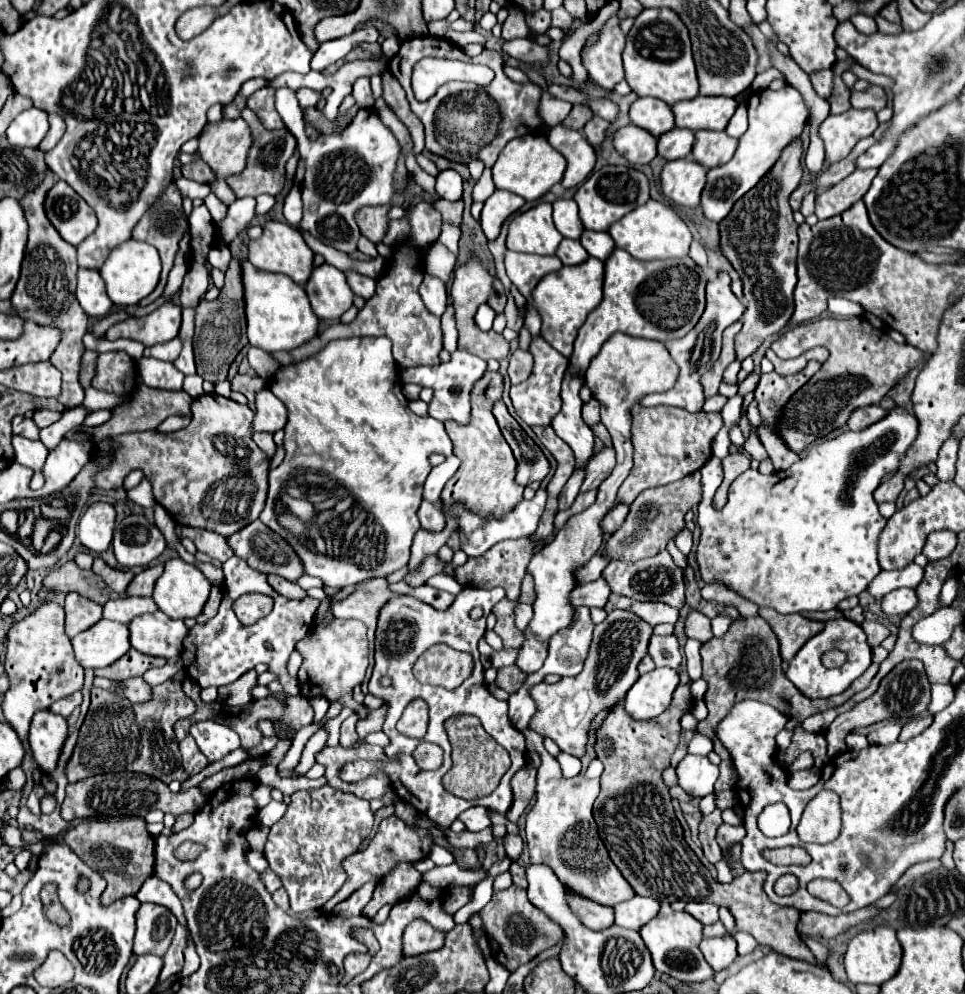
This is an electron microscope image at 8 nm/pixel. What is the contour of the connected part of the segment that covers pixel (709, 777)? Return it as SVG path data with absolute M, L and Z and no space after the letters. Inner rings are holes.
M686 755L676 767L678 785L692 797L706 797L714 793L714 783L718 775L718 767L712 765L708 757L700 755Z

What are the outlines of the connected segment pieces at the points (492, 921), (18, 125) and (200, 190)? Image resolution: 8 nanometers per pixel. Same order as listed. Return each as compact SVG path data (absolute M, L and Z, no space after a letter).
M510 885L508 889L502 889L502 891L494 891L490 903L482 909L482 919L484 919L486 933L488 933L492 955L508 971L518 969L520 965L534 959L540 951L564 939L562 927L556 921L552 921L544 911L534 907L526 897L526 889L516 887L516 885Z
M42 109L22 111L8 127L8 141L16 147L38 147L48 133L48 113Z
M182 177L182 179L178 179L178 181L176 181L176 185L178 185L180 193L182 193L182 195L186 195L186 197L190 197L190 199L196 199L196 197L204 199L204 197L210 193L210 185L194 183L194 181L184 179L184 177Z

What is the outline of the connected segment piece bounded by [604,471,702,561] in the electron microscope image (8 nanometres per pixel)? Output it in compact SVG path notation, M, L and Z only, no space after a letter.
M698 471L694 475L688 475L686 479L680 479L678 483L646 489L630 505L630 513L622 523L622 527L616 531L616 535L608 539L604 555L608 559L622 559L622 561L638 561L638 559L656 555L658 551L666 549L668 539L672 539L682 529L684 515L688 513L688 509L698 505L700 499L702 499L702 483L700 483Z

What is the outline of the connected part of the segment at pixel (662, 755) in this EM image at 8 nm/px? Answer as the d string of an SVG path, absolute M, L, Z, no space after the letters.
M680 685L674 691L672 707L650 721L632 719L626 713L624 703L618 703L618 707L610 711L596 735L596 757L604 763L600 795L594 803L598 835L608 849L612 863L620 869L636 895L654 897L660 903L706 901L724 905L736 917L736 927L740 931L748 931L760 945L768 945L776 953L790 959L818 965L816 957L796 931L800 913L792 907L778 907L770 903L768 895L762 891L762 883L766 879L764 871L746 871L732 883L722 885L710 877L710 871L700 863L696 853L684 841L682 825L674 815L668 787L662 781L662 769L670 765L670 755L678 747L682 731L680 717L690 711L690 707L690 685Z

